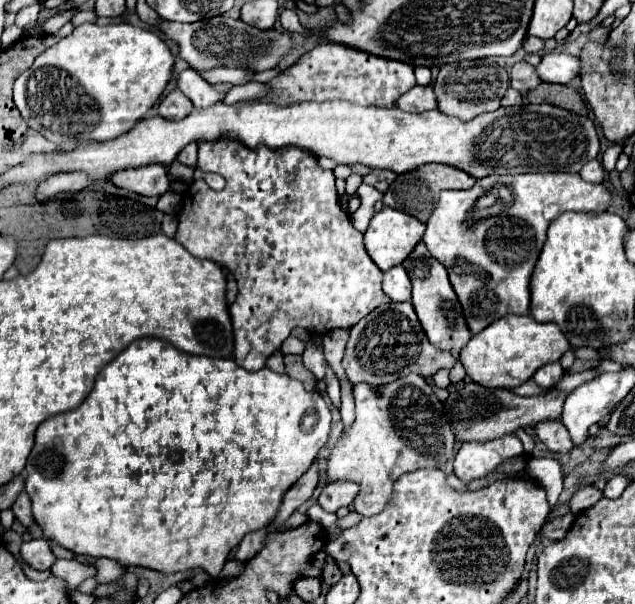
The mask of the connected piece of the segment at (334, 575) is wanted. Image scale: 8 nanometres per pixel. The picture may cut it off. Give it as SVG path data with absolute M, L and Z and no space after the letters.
M327 561L325 567L323 567L323 573L321 573L321 579L331 587L331 585L335 585L341 577L343 577L343 573L339 571L337 563L335 563L335 561Z

